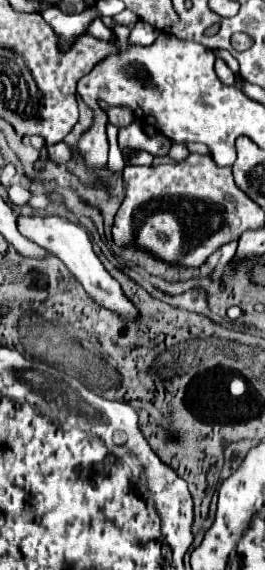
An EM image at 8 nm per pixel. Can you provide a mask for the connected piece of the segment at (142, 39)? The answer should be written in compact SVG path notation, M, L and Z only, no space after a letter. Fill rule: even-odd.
M139 20L131 29L130 32L130 43L140 46L151 46L157 38L159 38L161 32L157 32L153 26L149 26L148 23Z

